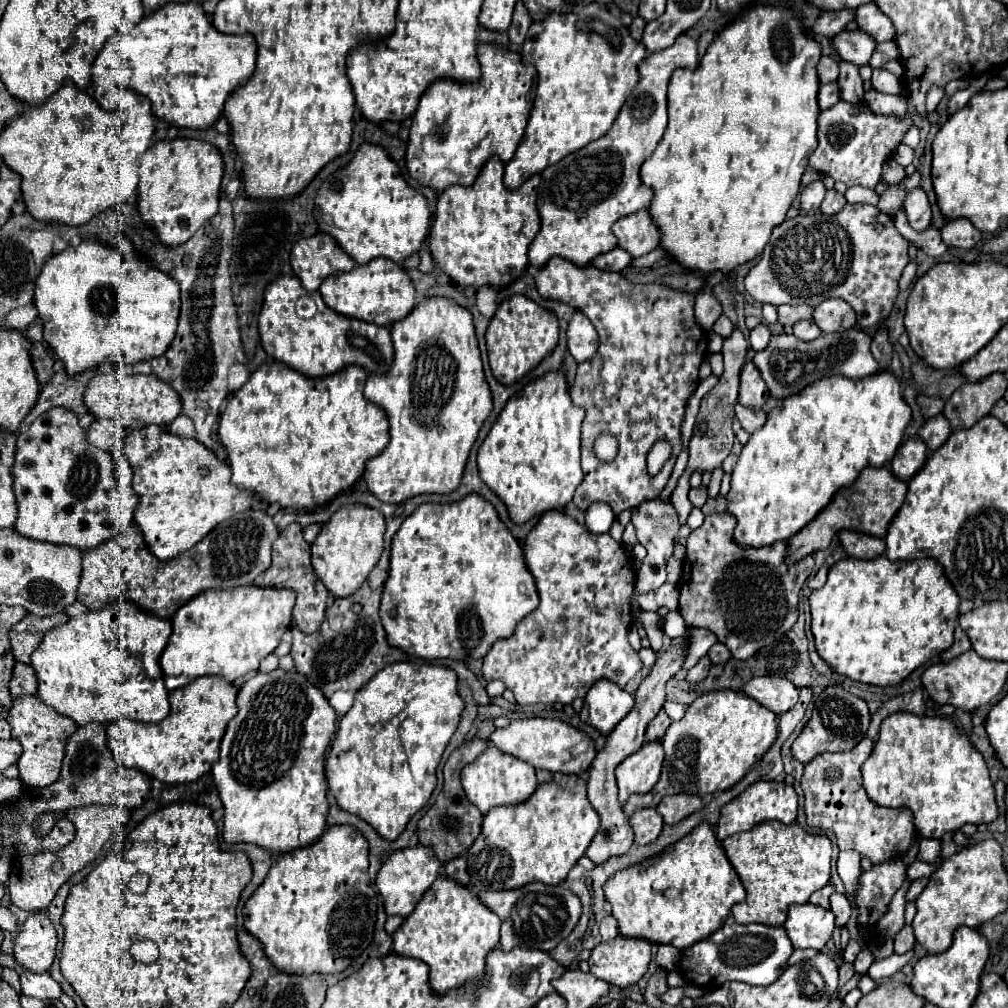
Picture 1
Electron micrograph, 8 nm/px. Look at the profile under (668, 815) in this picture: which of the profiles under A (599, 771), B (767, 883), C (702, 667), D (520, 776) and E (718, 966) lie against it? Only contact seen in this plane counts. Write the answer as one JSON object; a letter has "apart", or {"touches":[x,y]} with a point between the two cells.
{"A":"apart","B":"apart","C":"apart","D":"apart","E":"apart"}

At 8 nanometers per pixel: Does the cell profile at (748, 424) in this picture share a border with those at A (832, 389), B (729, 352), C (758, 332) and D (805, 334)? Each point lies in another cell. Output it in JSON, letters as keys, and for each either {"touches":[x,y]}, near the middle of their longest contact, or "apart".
{"A":{"touches":[761,425]},"B":{"touches":[733,409]},"C":"apart","D":"apart"}

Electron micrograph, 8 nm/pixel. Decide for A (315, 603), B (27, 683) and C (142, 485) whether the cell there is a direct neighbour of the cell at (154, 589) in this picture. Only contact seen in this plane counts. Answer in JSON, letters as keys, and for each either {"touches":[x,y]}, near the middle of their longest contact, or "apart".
{"A":{"touches":[271,554]},"B":"apart","C":{"touches":[191,547]}}

